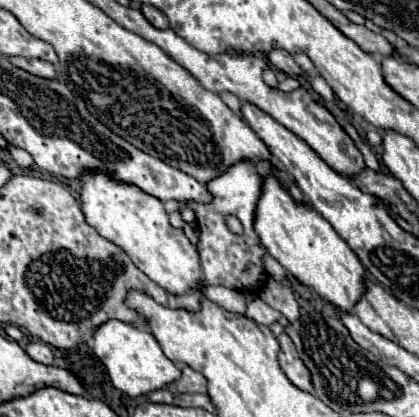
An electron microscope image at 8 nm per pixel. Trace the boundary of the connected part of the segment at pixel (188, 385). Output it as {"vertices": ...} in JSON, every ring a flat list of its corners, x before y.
{"vertices":[[181,367,181,377,169,385,173,393,207,393,207,379,191,367]]}

